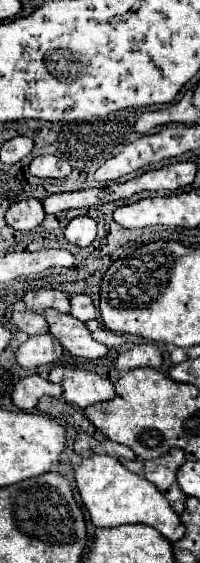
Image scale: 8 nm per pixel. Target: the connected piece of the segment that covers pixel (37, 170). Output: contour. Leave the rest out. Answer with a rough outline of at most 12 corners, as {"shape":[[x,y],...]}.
{"shape":[[36,156],[30,174],[38,178],[64,178],[72,172],[68,160]]}

